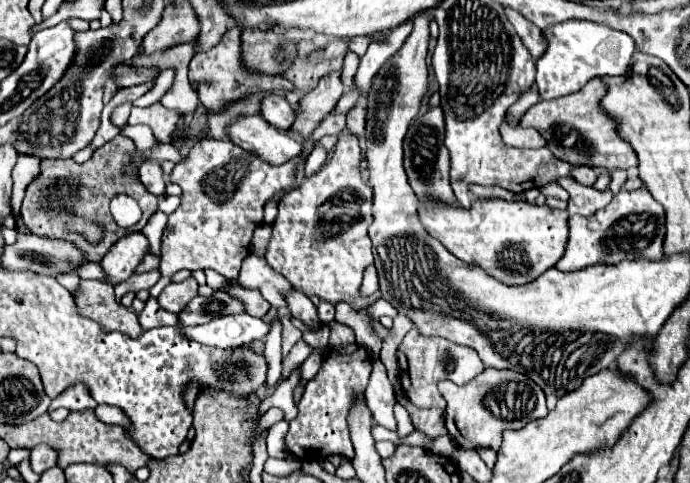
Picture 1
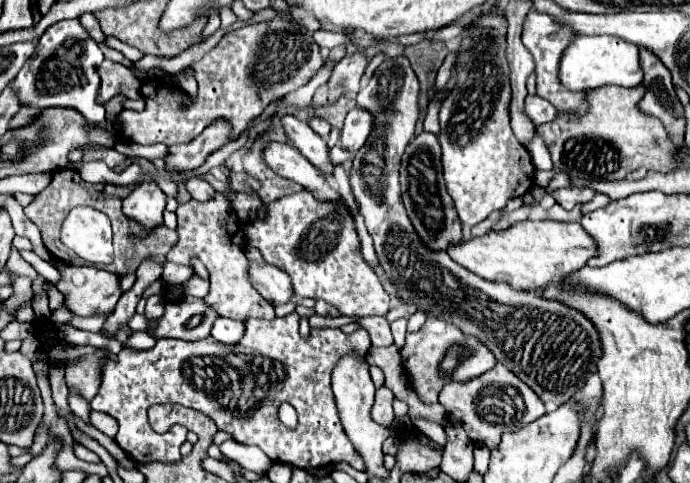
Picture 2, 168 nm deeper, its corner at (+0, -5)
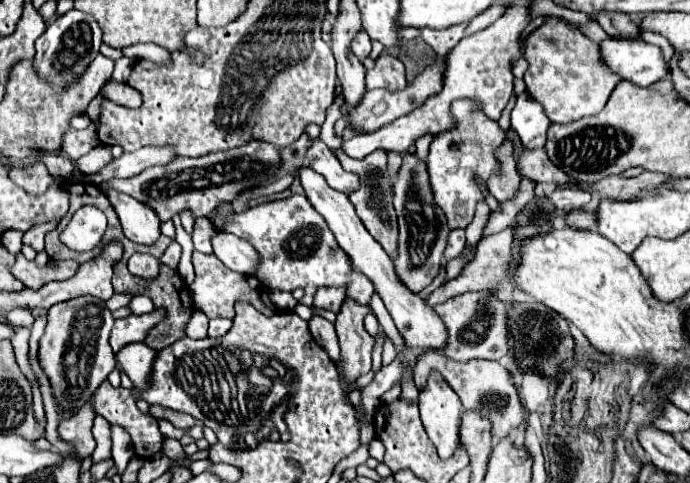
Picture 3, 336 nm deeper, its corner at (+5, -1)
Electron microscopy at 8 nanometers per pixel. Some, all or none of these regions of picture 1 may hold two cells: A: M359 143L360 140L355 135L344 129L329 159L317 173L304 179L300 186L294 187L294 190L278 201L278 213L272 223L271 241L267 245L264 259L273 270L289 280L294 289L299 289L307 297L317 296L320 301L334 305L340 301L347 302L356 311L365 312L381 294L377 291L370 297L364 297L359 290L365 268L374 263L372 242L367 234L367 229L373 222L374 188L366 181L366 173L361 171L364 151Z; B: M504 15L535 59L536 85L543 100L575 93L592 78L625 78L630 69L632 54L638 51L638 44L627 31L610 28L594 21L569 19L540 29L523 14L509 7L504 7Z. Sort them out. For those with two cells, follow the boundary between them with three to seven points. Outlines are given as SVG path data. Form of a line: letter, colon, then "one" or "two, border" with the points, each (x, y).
A: one
B: two, border (542, 29), (541, 35), (544, 41), (544, 48), (535, 60)

